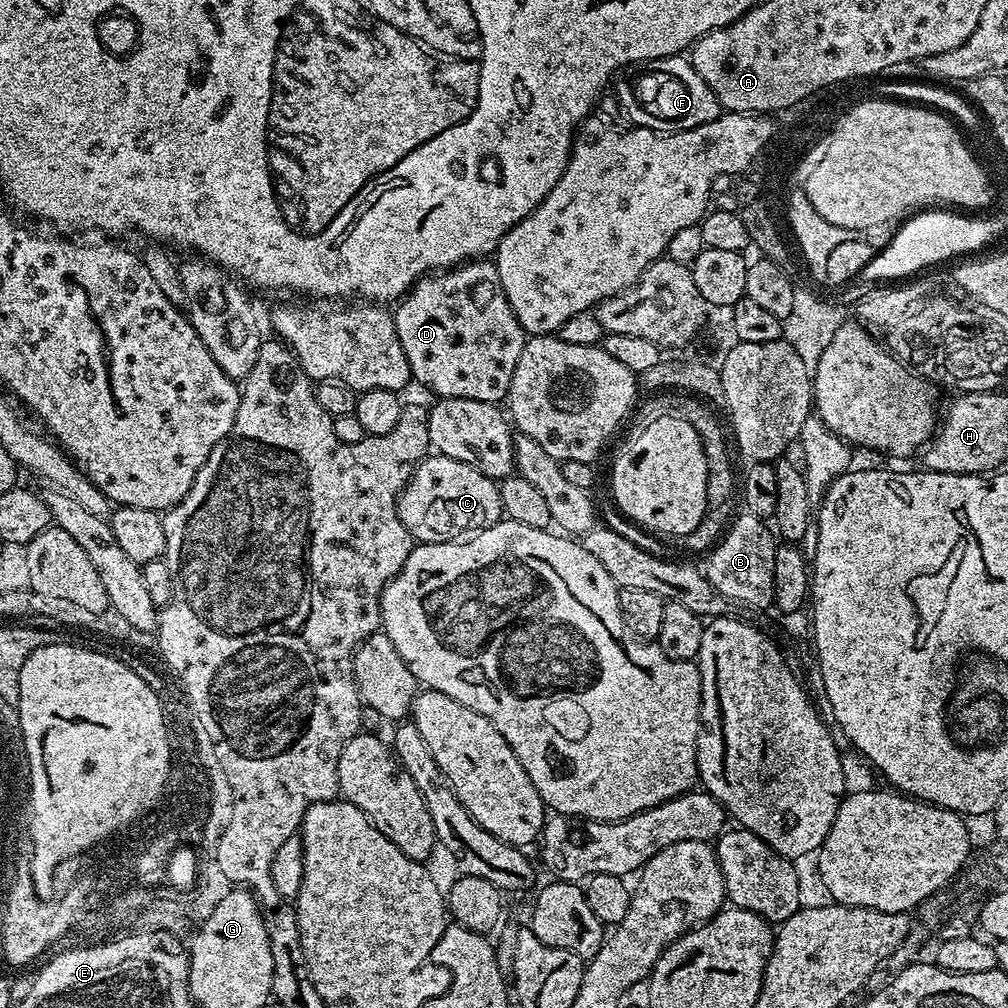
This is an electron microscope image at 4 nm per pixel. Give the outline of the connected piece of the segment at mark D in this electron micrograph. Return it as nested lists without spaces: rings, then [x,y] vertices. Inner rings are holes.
[[[491,259],[469,260],[417,280],[395,305],[394,319],[398,342],[402,342],[406,362],[410,362],[412,380],[429,388],[433,397],[474,398],[474,402],[495,405],[507,397],[510,378],[514,378],[514,366],[518,366],[518,354],[522,354],[524,349],[526,333],[502,290],[498,270]]]

